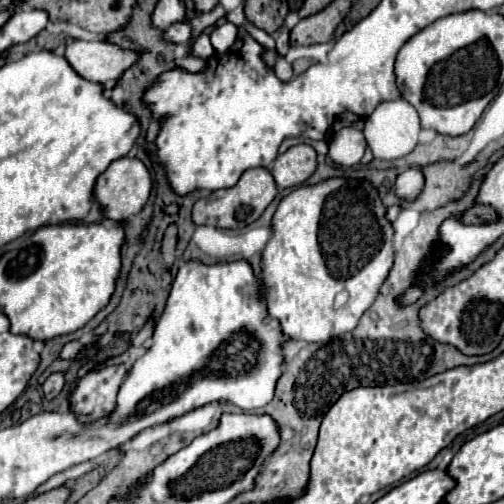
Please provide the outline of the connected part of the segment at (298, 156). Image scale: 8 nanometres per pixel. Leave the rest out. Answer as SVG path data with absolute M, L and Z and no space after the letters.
M297 144L275 158L271 174L279 188L293 188L303 184L313 174L315 166L317 152L309 144Z

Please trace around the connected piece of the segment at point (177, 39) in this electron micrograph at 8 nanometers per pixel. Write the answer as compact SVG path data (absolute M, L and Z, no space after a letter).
M189 22L187 24L173 24L173 26L169 26L165 30L165 40L175 42L175 44L181 44L181 46L187 46L189 44L189 36L191 36Z

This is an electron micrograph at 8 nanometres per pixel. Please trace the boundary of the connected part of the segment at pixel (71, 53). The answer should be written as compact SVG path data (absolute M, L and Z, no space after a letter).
M73 40L65 52L73 70L91 82L115 82L135 60L137 54L121 50L111 42Z

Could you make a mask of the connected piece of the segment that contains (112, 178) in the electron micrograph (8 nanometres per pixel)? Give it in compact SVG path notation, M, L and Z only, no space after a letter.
M119 158L115 160L99 178L97 178L97 184L95 184L95 200L97 204L101 206L103 214L109 218L109 220L115 220L115 222L125 222L127 218L139 214L143 210L143 206L147 204L149 200L149 194L151 194L151 174L147 170L147 166L137 160L137 158Z

